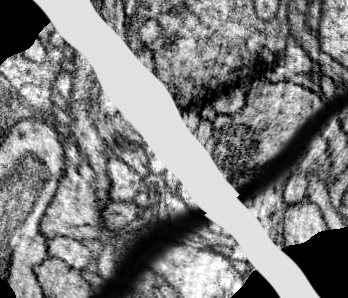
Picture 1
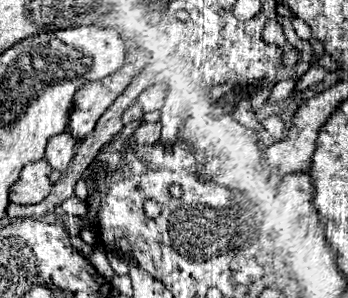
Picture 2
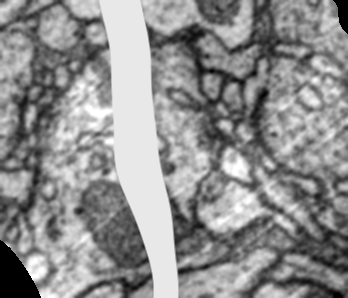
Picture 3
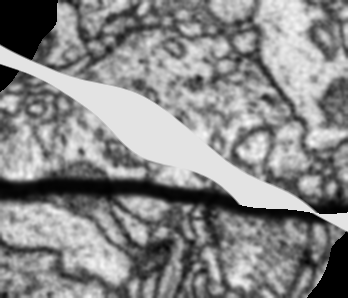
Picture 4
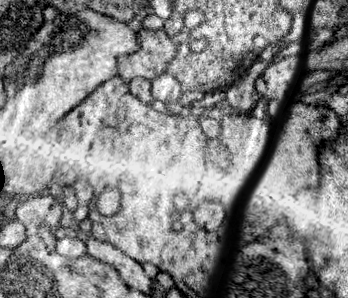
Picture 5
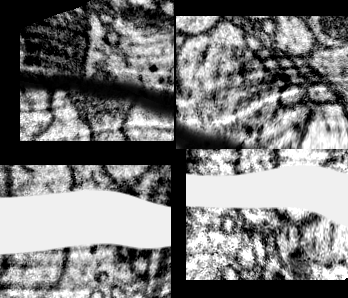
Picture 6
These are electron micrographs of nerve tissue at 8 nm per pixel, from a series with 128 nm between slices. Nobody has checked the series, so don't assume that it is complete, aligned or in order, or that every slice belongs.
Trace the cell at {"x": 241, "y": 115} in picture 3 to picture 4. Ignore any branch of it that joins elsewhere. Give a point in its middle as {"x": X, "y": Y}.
{"x": 311, "y": 184}

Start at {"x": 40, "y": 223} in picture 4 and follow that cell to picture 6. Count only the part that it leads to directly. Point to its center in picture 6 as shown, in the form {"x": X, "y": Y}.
{"x": 40, "y": 185}

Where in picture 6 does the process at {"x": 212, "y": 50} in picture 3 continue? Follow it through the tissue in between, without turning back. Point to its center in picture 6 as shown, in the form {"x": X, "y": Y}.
{"x": 256, "y": 165}

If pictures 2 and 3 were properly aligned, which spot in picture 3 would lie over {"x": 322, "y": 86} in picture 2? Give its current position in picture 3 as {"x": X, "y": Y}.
{"x": 330, "y": 258}

